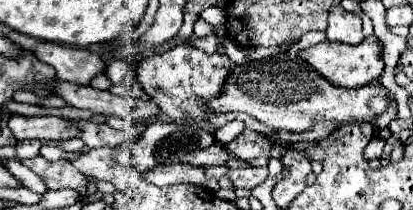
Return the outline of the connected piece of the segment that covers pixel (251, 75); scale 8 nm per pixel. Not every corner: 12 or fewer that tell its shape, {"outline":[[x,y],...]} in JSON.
{"outline":[[299,59],[235,65],[215,113],[243,111],[273,129],[369,121],[379,85],[343,89]]}

